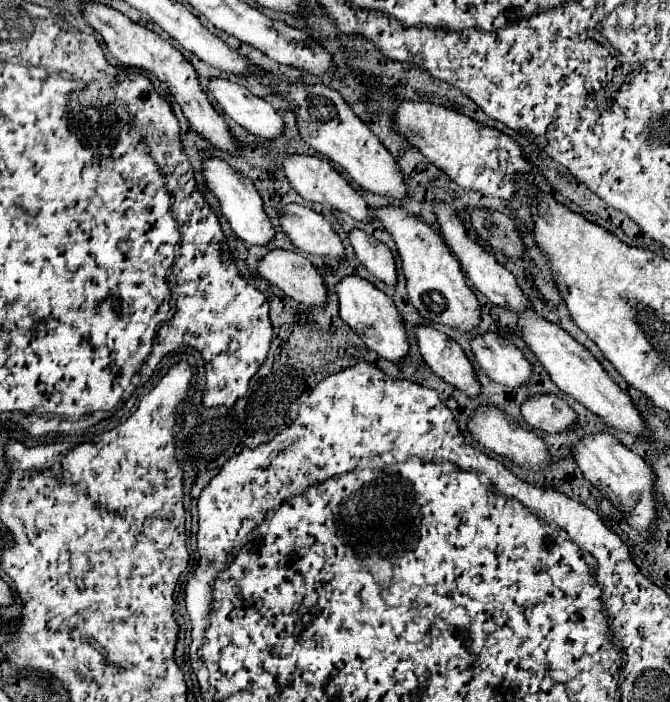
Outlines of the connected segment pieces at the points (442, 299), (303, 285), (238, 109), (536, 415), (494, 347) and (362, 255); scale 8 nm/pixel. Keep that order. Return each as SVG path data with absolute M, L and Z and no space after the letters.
M401 206L375 208L377 220L393 236L401 258L401 268L407 278L407 294L411 304L429 322L441 322L457 330L473 330L479 324L479 302L467 284L459 262L451 256L451 250L443 242L441 234L431 228L421 216L409 214Z
M269 250L259 260L257 272L297 302L309 306L323 306L327 298L321 274L303 254L295 250Z
M225 76L207 78L207 90L215 102L239 126L259 138L275 138L283 132L283 120L275 108L263 98L253 96L245 86L231 82Z
M533 394L521 402L521 414L531 428L543 432L561 432L573 426L577 414L555 394Z
M495 332L475 336L471 340L471 350L485 374L503 386L517 388L531 376L531 364L525 360L523 352Z
M361 228L349 230L347 238L349 238L349 244L353 246L359 262L367 268L369 274L383 280L385 284L395 284L395 280L397 280L395 260L393 260L391 250L383 242L379 242L377 238L373 238L369 232L365 232Z

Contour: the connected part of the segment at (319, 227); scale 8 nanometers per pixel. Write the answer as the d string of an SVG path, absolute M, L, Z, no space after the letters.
M287 204L281 208L279 224L297 250L317 256L345 258L343 244L323 214L301 204Z

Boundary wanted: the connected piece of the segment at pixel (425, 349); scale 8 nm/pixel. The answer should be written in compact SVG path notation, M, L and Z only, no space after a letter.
M423 324L415 326L415 336L425 364L437 376L463 390L467 396L479 394L479 382L475 380L473 366L455 340L435 330L433 326Z

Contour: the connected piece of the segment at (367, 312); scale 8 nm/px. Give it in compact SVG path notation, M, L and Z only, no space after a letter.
M345 276L335 284L335 294L339 298L339 310L343 322L347 322L355 334L365 342L369 350L375 350L379 356L397 362L409 352L407 334L403 330L403 320L393 304L391 298L387 298L383 292L379 292L369 280L361 276Z

